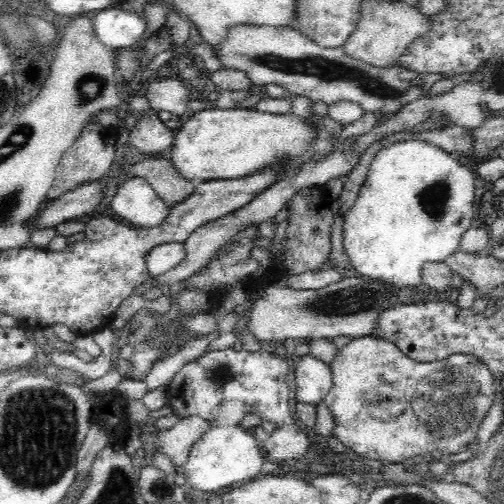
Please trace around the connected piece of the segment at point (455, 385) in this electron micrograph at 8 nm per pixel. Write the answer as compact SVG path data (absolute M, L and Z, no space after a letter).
M360 337L356 339L352 339L352 341L341 348L334 357L334 360L329 365L331 373L332 373L332 388L328 391L328 394L324 397L323 403L332 411L333 417L336 421L336 428L334 428L332 434L335 434L337 438L347 447L350 447L350 450L353 450L358 456L362 456L362 458L370 458L370 460L388 460L390 462L403 462L406 458L413 458L414 456L423 456L425 454L428 454L428 452L432 454L442 452L446 452L449 454L458 454L458 452L462 452L464 450L467 450L467 446L469 445L469 442L472 442L474 439L478 436L478 428L480 428L480 424L482 424L482 420L486 418L486 414L488 414L488 410L490 410L490 406L492 406L493 402L495 401L495 377L489 370L489 368L478 358L472 355L467 355L464 353L454 353L450 356L447 356L446 358L437 360L437 361L430 361L430 362L420 362L412 360L411 358L408 358L404 353L394 345L394 343L380 339L378 337Z

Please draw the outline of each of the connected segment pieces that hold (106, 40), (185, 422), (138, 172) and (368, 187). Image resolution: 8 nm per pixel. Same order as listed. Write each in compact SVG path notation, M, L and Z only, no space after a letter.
M110 7L94 13L92 27L100 43L112 50L138 42L146 32L146 19L137 13Z
M200 416L181 418L172 428L158 431L159 446L175 466L180 466L187 461L194 442L208 430L210 423Z
M152 155L148 159L145 158L132 164L132 168L122 170L118 178L117 189L130 177L145 178L169 208L177 206L177 203L182 203L183 199L190 197L194 188L197 187L196 181L180 177L180 173L176 173L170 160L160 156Z
M412 138L411 140L402 140L402 142L392 142L392 144L382 147L382 150L378 150L376 156L372 158L372 164L368 166L368 174L366 174L366 180L360 188L360 193L356 198L356 202L354 206L348 210L344 219L342 228L344 250L352 268L354 268L360 277L395 286L397 290L402 290L402 293L407 292L407 290L417 289L425 291L425 284L421 278L422 268L427 263L444 263L445 259L449 258L452 252L456 252L456 250L459 249L459 243L461 242L462 236L471 227L476 225L476 222L473 219L476 208L474 190L478 185L479 181L474 178L472 171L470 171L468 167L460 165L458 158L429 142Z

